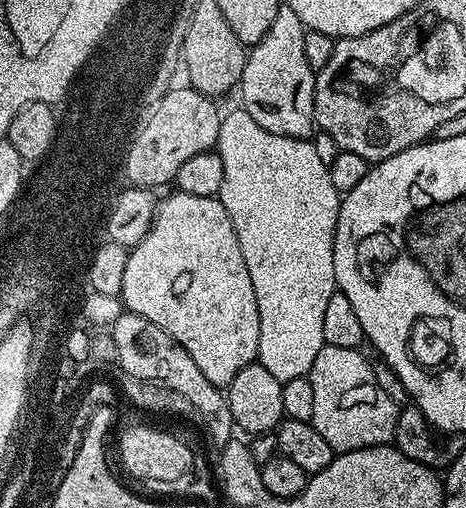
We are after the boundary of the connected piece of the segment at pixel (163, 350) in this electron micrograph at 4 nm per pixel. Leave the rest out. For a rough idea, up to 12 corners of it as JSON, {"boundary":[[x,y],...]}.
{"boundary":[[154,321],[110,324],[120,371],[182,393],[212,434],[233,442],[227,394]]}

